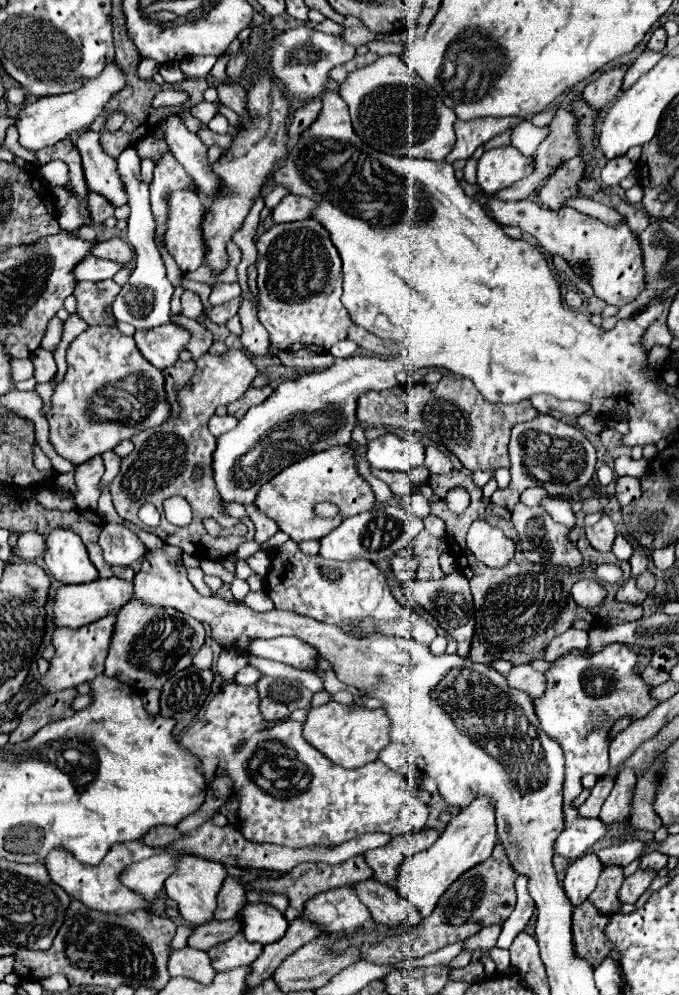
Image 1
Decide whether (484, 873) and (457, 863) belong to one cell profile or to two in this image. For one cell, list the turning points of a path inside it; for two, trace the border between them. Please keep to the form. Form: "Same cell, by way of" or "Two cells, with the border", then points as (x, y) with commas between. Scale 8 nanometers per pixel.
Two cells, with the border (433, 912), (441, 896), (451, 887), (451, 884), (454, 884), (455, 880), (458, 880), (471, 868), (485, 863), (491, 857), (498, 843)

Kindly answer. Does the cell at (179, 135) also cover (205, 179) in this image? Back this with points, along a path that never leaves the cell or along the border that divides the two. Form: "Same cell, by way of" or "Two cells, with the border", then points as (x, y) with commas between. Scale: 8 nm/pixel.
Same cell, by way of (189, 158)

